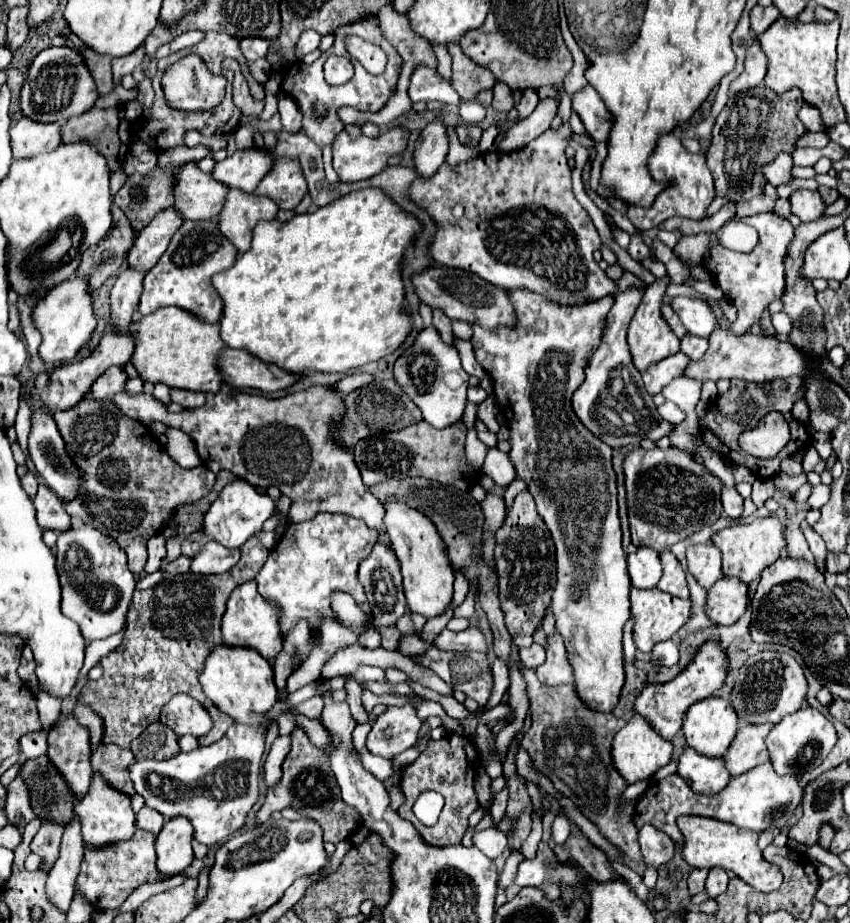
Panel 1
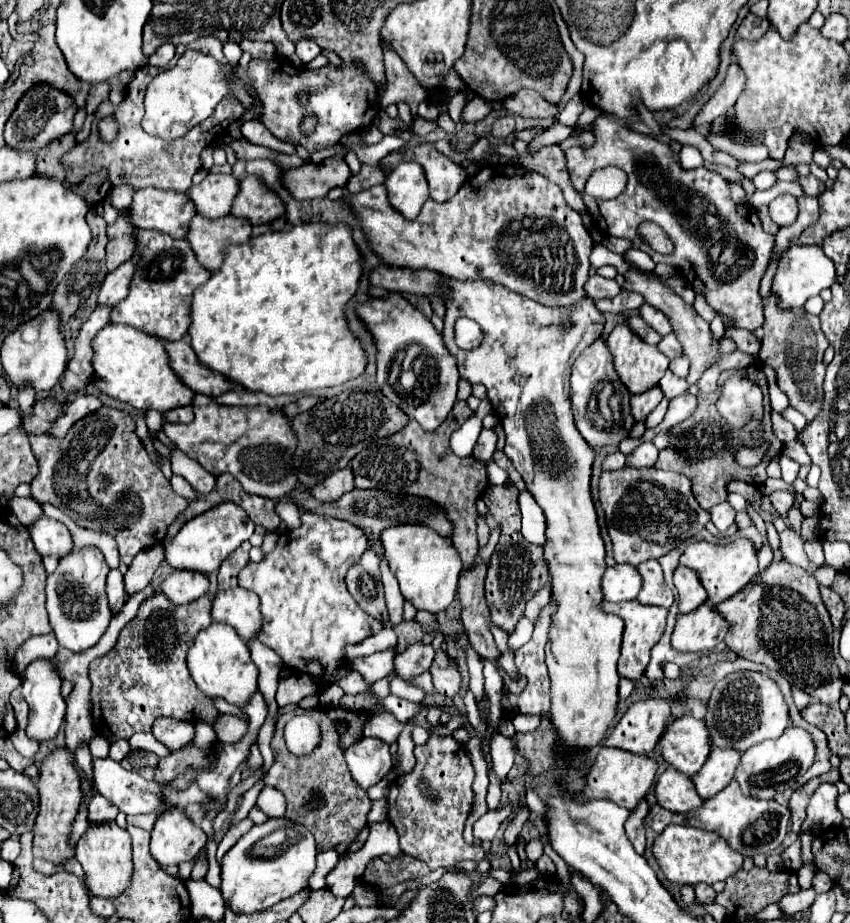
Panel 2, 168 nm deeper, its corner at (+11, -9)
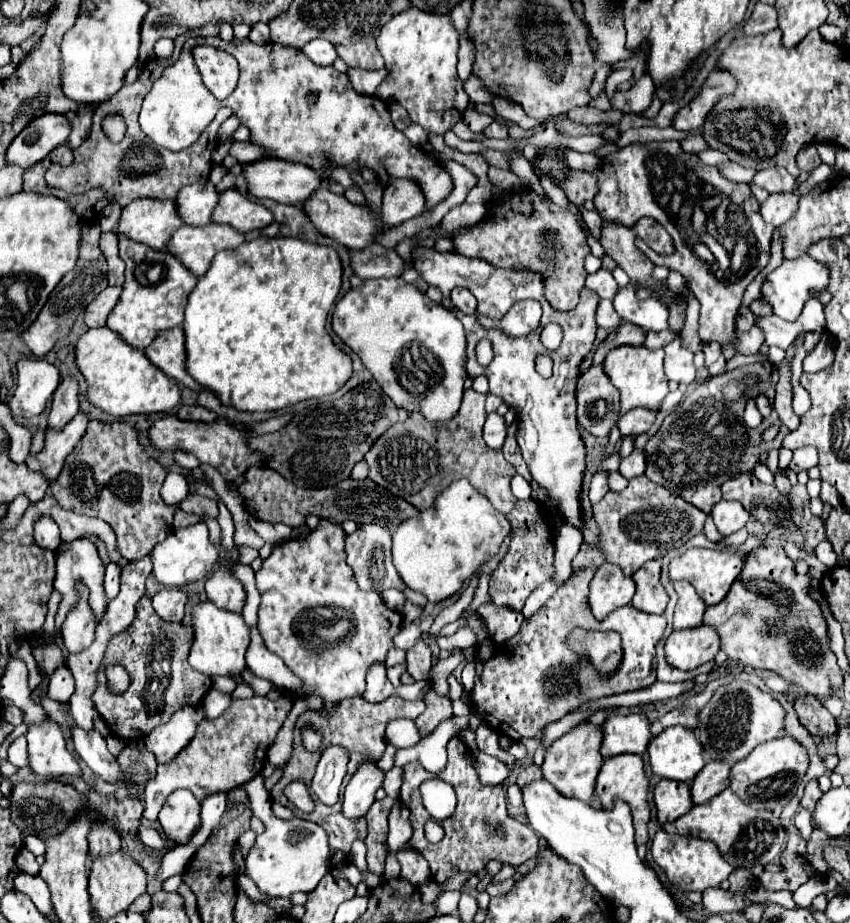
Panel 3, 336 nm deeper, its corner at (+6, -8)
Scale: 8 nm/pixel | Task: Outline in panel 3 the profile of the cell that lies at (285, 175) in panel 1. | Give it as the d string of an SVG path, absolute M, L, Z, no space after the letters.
M228 189L220 195L218 207L214 209L212 215L212 223L230 225L240 233L262 229L272 221L274 219L266 207L250 201L246 195L238 193L236 189Z

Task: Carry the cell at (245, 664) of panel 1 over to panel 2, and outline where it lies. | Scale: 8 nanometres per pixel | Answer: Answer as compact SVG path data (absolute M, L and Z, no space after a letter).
M213 622L209 628L201 630L195 638L195 644L189 648L187 666L193 676L197 690L201 690L207 698L223 698L229 704L243 706L249 702L253 692L259 690L257 678L259 670L251 660L247 644L235 634L235 630L227 624Z

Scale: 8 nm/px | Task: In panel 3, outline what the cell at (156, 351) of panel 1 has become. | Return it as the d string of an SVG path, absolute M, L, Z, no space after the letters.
M108 327L88 329L86 333L82 333L74 343L74 355L76 367L84 375L88 385L88 401L100 411L120 419L126 415L170 413L178 407L178 387L148 361L144 351L136 351Z

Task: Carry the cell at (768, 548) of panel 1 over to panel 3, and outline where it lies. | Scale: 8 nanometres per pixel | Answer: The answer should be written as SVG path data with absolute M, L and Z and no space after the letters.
M694 547L670 561L668 577L670 577L670 581L678 581L678 579L690 581L706 605L716 605L726 597L730 585L740 575L742 567L744 567L744 555L740 555L732 549L698 549L698 547Z

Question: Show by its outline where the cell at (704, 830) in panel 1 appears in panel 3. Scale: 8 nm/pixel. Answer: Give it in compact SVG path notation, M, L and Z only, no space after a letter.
M660 829L652 839L650 851L652 851L652 857L658 863L658 867L664 869L668 881L684 893L704 891L708 887L718 887L732 873L732 867L722 859L716 845L710 841L696 839L696 837L670 835L664 829Z

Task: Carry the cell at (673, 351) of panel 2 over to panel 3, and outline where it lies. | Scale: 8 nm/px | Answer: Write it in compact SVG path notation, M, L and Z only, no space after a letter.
M648 331L646 333L646 343L642 343L646 349L662 349L664 345L668 345L676 335L672 331L660 331L660 333L654 333L654 331Z

